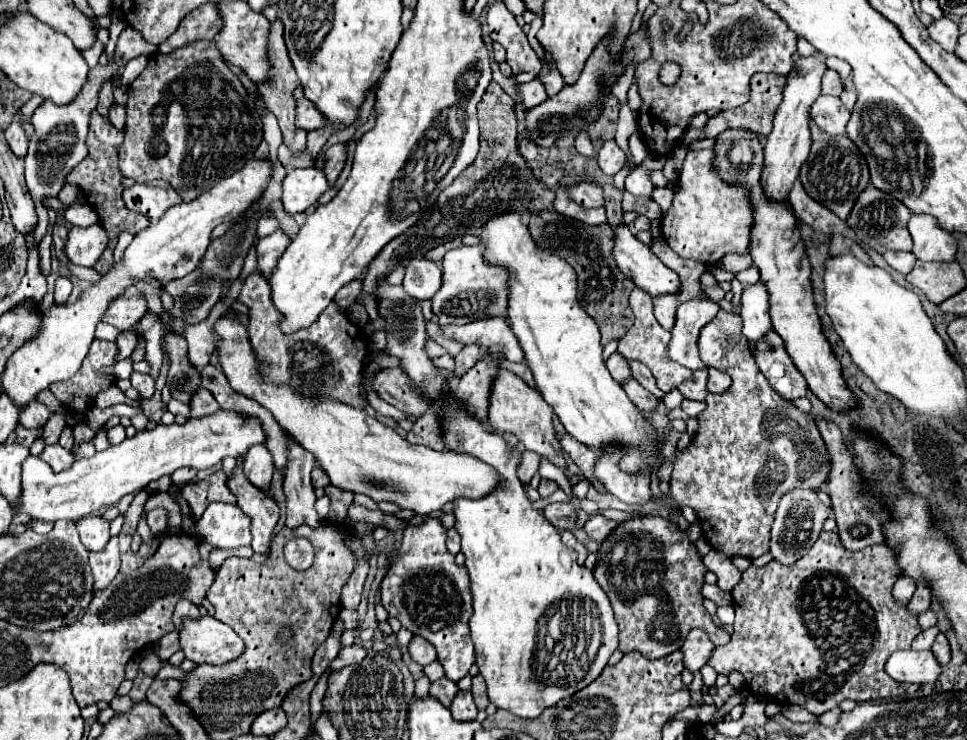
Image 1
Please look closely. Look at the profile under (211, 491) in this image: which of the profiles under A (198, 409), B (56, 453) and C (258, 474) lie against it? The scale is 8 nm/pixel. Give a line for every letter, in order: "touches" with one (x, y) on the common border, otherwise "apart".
A: apart
B: apart
C: apart

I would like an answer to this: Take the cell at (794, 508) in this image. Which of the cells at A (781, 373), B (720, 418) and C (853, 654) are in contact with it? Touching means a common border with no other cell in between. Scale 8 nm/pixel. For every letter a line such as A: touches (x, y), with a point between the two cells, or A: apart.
A: apart
B: touches (777, 507)
C: touches (799, 557)

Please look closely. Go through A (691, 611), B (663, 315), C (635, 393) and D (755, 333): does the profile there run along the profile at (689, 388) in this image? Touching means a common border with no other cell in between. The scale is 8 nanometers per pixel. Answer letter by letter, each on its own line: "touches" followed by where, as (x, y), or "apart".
A: apart
B: apart
C: apart
D: apart

